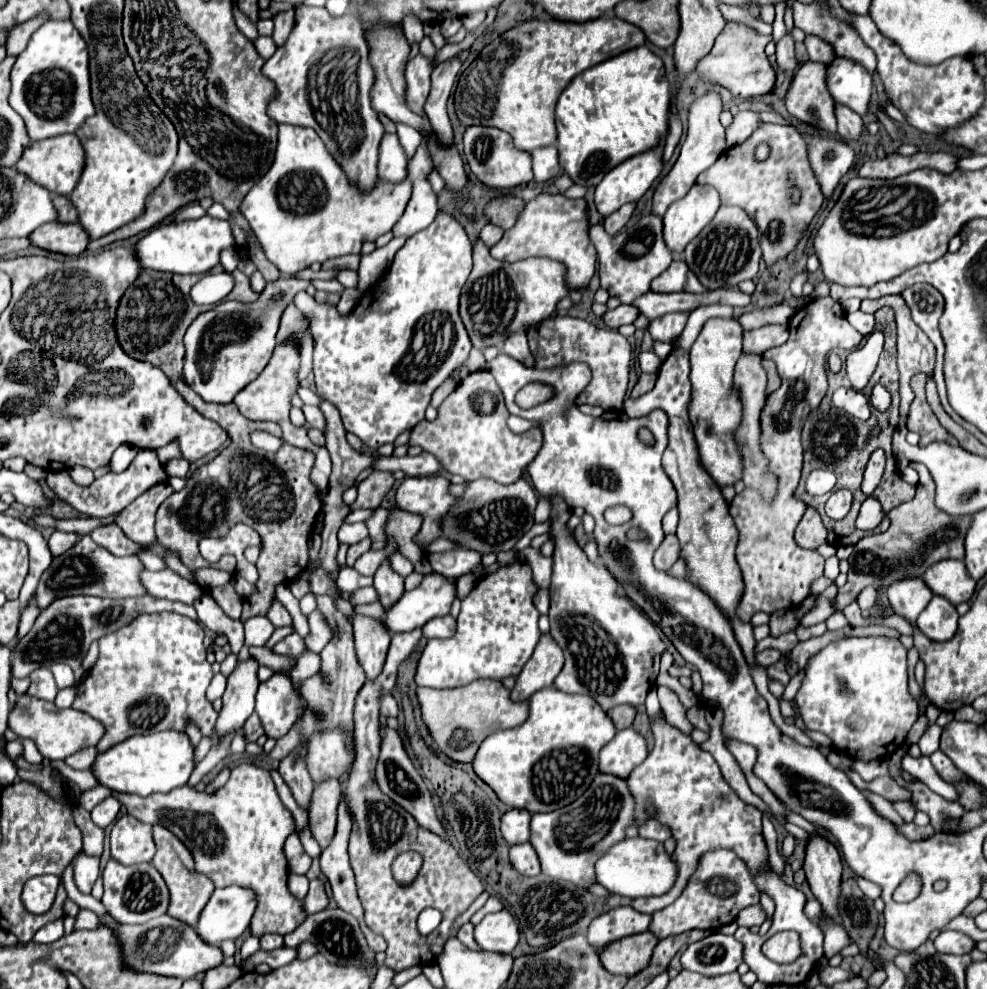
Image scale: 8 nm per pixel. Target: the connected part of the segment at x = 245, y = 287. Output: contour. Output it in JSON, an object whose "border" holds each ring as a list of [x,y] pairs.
{"border":[[[234,270],[232,276],[234,276],[234,288],[232,288],[232,292],[228,294],[228,298],[230,298],[230,300],[242,300],[242,302],[252,302],[252,300],[256,300],[258,294],[250,290],[250,278],[244,276],[244,274],[238,272],[238,270]]]}

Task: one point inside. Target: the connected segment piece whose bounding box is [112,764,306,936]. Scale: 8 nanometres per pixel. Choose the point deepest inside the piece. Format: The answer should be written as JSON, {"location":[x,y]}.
{"location":[236,835]}

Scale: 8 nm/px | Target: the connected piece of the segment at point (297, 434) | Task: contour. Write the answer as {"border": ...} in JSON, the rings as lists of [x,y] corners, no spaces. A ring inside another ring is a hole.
{"border":[[[286,338],[276,346],[276,350],[274,350],[268,366],[264,368],[264,372],[252,384],[248,384],[248,388],[244,388],[244,392],[240,392],[240,396],[236,396],[234,404],[250,420],[272,420],[272,422],[280,424],[284,434],[288,434],[288,438],[294,438],[296,446],[314,450],[318,456],[318,464],[322,464],[326,460],[326,448],[318,448],[318,446],[310,444],[306,430],[294,428],[288,420],[288,412],[292,408],[290,400],[298,392],[298,370],[300,370],[300,346],[294,338]]]}

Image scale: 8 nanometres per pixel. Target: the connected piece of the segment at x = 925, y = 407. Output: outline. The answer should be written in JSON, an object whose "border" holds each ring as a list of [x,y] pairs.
{"border":[[[916,374],[910,382],[916,398],[910,406],[910,414],[908,414],[908,430],[912,432],[918,432],[920,434],[920,448],[928,446],[930,442],[934,440],[940,440],[940,442],[948,442],[952,446],[958,444],[958,440],[948,434],[946,428],[940,426],[938,418],[934,416],[930,404],[926,402],[926,394],[924,394],[924,386],[926,386],[926,376],[924,374]]]}

